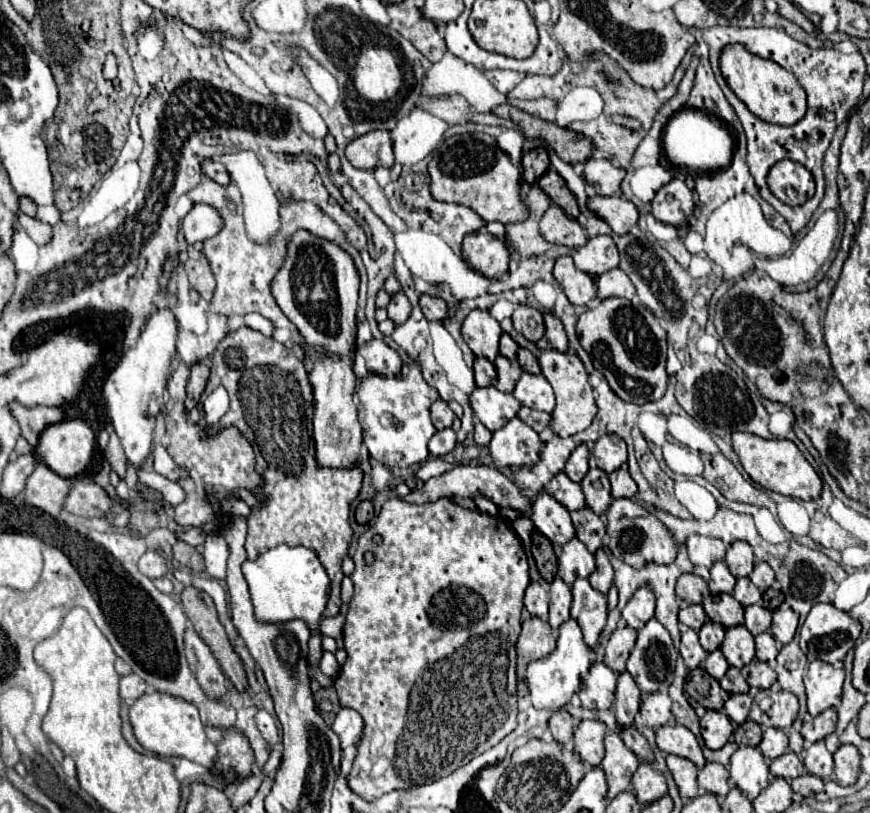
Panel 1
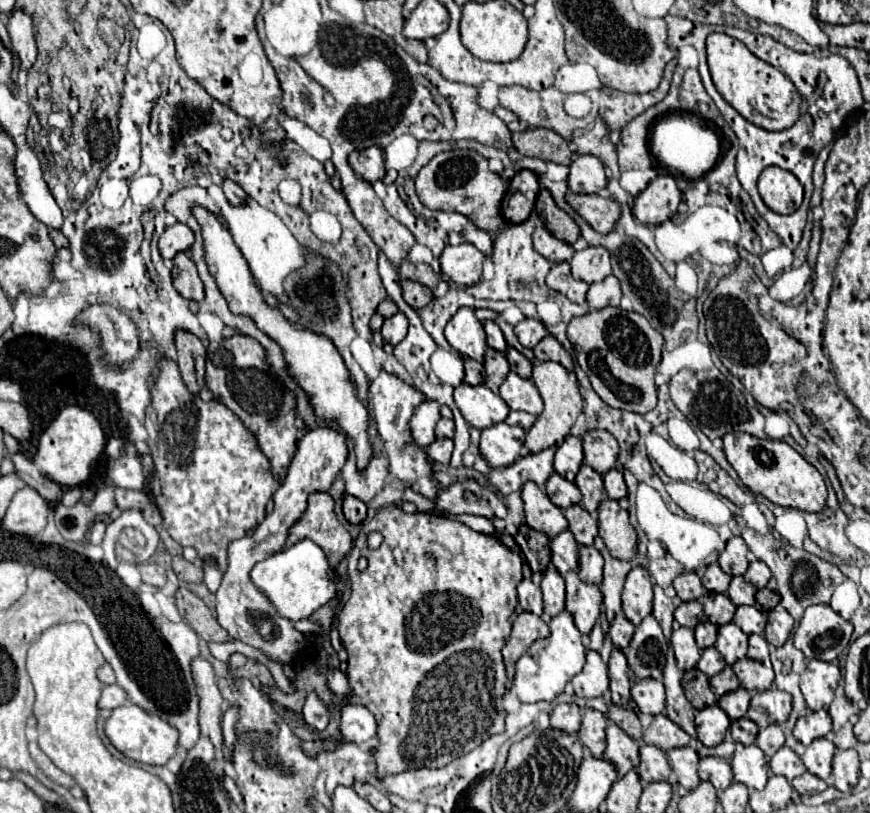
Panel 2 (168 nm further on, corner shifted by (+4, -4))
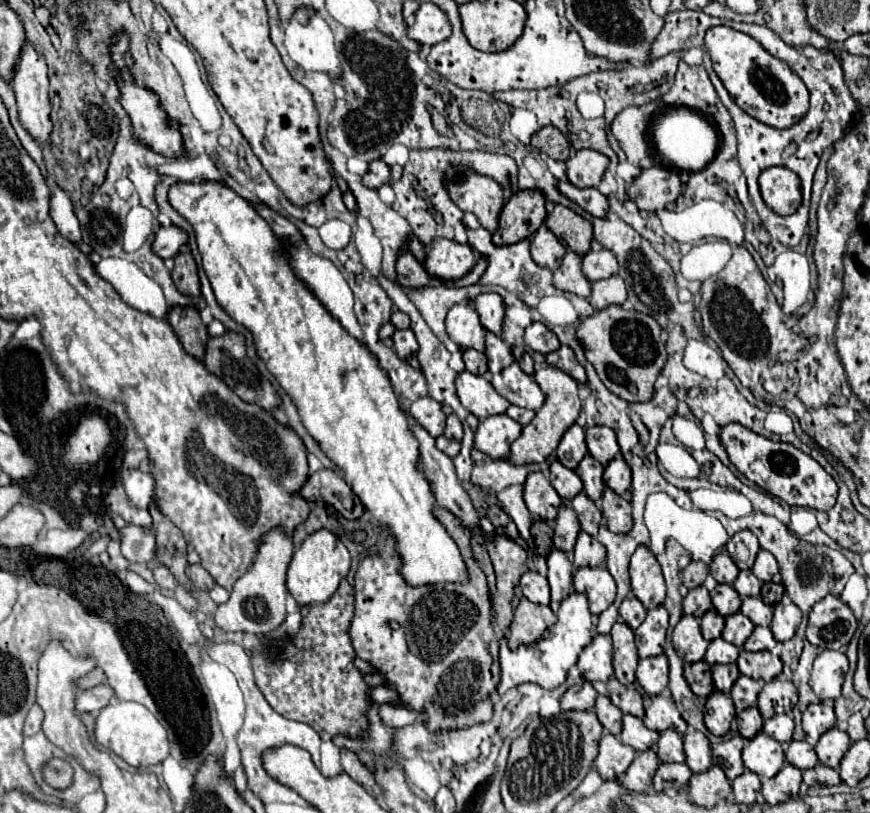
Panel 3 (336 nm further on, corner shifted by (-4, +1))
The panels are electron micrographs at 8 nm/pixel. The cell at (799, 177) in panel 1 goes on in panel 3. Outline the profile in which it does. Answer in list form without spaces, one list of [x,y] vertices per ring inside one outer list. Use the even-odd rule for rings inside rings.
[[[768,167],[758,177],[764,203],[778,215],[792,215],[800,203],[800,179],[786,167]]]

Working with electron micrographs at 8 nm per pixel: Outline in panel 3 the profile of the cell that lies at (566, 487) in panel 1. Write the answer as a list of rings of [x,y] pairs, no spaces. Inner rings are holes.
[[[552,461],[550,463],[550,483],[554,485],[554,489],[558,491],[558,495],[564,499],[564,501],[570,501],[572,497],[576,497],[576,493],[582,491],[582,481],[580,477],[564,467],[560,461]]]

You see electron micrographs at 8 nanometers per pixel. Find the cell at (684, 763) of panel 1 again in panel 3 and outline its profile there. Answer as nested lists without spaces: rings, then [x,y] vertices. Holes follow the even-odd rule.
[[[690,731],[684,735],[684,753],[686,765],[692,769],[692,773],[702,773],[712,765],[710,741],[702,731]]]

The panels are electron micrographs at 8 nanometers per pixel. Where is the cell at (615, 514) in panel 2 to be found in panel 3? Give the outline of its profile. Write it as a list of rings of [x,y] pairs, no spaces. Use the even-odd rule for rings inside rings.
[[[608,487],[604,489],[604,497],[602,497],[602,513],[608,523],[608,529],[614,533],[628,533],[628,529],[632,527],[630,503]]]

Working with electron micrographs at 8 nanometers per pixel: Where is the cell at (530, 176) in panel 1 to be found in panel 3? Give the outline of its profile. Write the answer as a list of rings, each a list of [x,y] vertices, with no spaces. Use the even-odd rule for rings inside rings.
[[[518,191],[510,197],[510,201],[502,207],[502,213],[498,217],[498,229],[492,235],[494,245],[512,245],[522,239],[528,239],[532,233],[538,231],[538,227],[546,219],[546,201],[540,191]]]

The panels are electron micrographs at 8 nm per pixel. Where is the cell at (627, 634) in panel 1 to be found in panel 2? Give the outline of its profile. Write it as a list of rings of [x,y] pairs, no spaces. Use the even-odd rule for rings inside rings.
[[[620,614],[620,616],[616,616],[614,622],[610,624],[608,636],[610,636],[610,640],[612,640],[612,646],[614,646],[616,650],[622,650],[622,652],[624,652],[624,650],[630,646],[630,640],[632,640],[632,636],[634,636],[634,626],[632,626],[632,622],[628,622],[628,620]]]

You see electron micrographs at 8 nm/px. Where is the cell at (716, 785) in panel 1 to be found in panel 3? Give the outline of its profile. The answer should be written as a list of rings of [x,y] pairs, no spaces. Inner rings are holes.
[[[734,735],[728,741],[712,745],[712,755],[716,757],[716,763],[720,763],[720,767],[724,769],[724,773],[730,781],[744,773],[742,747],[744,747],[744,737],[740,737],[740,735]]]

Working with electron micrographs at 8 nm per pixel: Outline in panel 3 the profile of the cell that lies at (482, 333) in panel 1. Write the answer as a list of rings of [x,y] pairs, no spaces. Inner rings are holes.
[[[460,303],[460,305],[454,305],[448,315],[446,315],[446,331],[448,331],[448,337],[462,349],[476,349],[476,351],[484,351],[484,327],[480,325],[480,319],[478,319],[478,313],[474,309],[472,303]]]

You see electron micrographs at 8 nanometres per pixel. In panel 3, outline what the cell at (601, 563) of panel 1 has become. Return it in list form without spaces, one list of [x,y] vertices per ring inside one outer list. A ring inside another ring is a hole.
[[[580,531],[574,547],[574,565],[576,567],[598,567],[606,559],[606,549],[588,533]]]

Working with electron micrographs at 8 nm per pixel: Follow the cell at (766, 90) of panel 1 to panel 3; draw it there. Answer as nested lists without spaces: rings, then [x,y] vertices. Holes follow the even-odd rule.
[[[712,27],[706,31],[706,49],[710,53],[714,71],[728,89],[730,97],[750,117],[776,129],[788,129],[806,115],[808,89],[802,79],[792,73],[784,61],[772,57],[752,37],[730,27]]]

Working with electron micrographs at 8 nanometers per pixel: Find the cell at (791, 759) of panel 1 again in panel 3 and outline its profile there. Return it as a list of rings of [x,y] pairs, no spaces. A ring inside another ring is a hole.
[[[790,741],[790,747],[786,749],[786,761],[798,769],[812,769],[820,763],[814,747],[806,741]]]

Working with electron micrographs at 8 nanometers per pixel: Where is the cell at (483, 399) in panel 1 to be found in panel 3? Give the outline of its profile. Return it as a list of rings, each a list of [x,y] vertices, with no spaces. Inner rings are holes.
[[[462,371],[462,373],[458,373],[454,385],[456,385],[456,393],[458,393],[460,403],[470,413],[474,413],[478,419],[506,413],[506,409],[510,405],[504,397],[500,397],[496,393],[492,383],[480,375]]]

